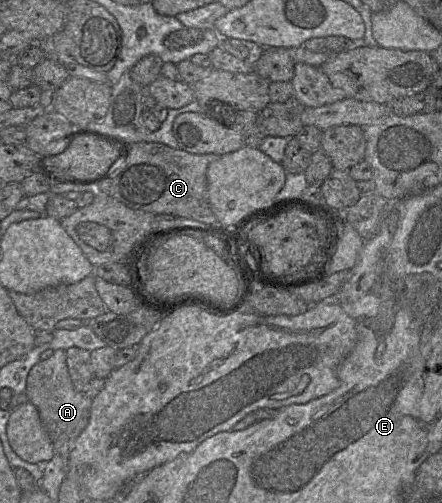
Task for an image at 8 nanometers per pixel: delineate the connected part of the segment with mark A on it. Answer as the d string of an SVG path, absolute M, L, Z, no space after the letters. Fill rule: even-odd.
M54 350L53 355L35 364L26 379L26 395L40 415L52 441L54 453L67 459L77 437L89 422L92 399L83 392L77 392L71 381L66 362L66 351Z

